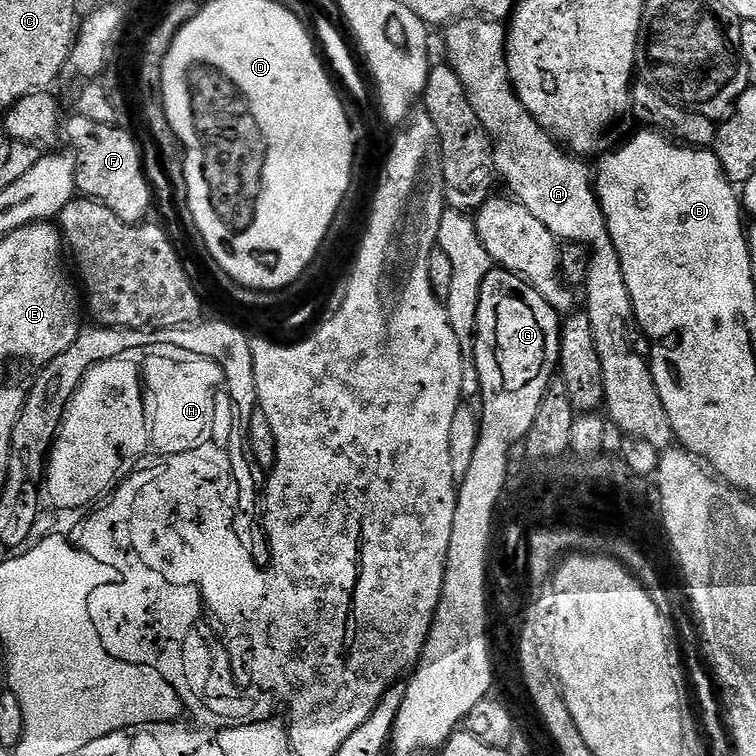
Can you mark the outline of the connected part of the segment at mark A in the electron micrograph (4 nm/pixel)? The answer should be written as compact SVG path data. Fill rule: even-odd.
M473 14L471 16L466 16L462 20L451 21L443 29L444 32L444 48L448 51L448 56L446 56L446 63L454 70L454 74L458 74L458 78L462 78L462 90L466 94L466 98L470 102L470 106L474 106L474 114L478 114L478 122L482 122L482 126L488 135L492 137L492 147L496 149L496 166L498 169L499 179L505 180L508 183L508 188L513 197L519 200L520 203L526 206L526 210L530 210L530 214L534 214L534 218L538 218L538 222L542 222L542 226L546 226L546 230L550 230L553 236L556 237L557 241L567 242L573 240L579 244L585 246L590 246L591 251L594 255L589 259L588 266L586 269L586 284L588 280L588 305L586 305L586 311L588 317L590 318L590 326L594 326L594 342L598 342L598 358L602 358L602 378L604 379L604 404L608 412L606 411L606 416L609 421L612 421L621 428L624 436L634 436L642 438L651 445L655 446L659 450L667 450L673 447L674 437L672 435L672 427L670 426L670 414L666 414L666 406L662 406L662 398L658 394L658 386L654 386L654 378L652 377L652 369L650 367L649 361L644 360L639 356L638 353L632 349L632 340L628 337L628 327L633 327L634 317L632 315L632 303L630 302L630 290L626 290L626 278L622 278L622 262L618 258L616 253L616 247L612 244L612 239L608 233L608 224L604 220L604 212L600 208L600 201L597 197L596 190L594 187L593 177L590 175L590 168L587 168L583 164L583 159L577 158L575 155L569 154L562 147L560 141L555 140L552 135L550 135L540 123L532 117L531 114L526 110L526 106L522 106L522 102L516 97L516 91L512 85L512 79L508 73L508 50L506 47L506 28L503 23L499 20L493 20L491 18L481 18L479 15Z

